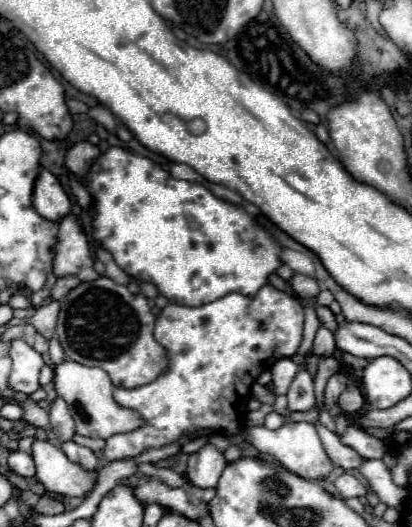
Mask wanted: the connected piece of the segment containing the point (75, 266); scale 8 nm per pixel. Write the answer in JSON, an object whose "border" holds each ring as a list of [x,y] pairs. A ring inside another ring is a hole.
{"border":[[[67,215],[61,219],[57,241],[53,259],[53,273],[57,277],[77,275],[81,281],[95,281],[99,277],[93,269],[91,243],[77,215]]]}

